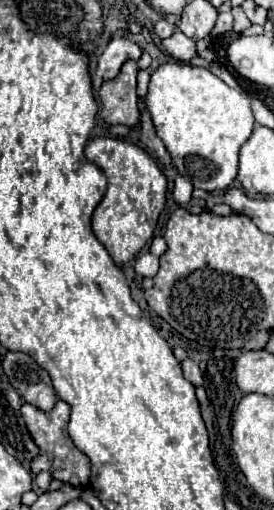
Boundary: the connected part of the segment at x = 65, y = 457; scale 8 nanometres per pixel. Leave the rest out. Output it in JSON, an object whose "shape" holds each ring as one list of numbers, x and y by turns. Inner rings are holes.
{"shape":[[58,401,50,413,44,413,38,407,24,403,20,411,22,411,22,417,26,421,26,427,28,427,34,443,40,447,40,457,32,463,32,473,50,471,54,479,60,479,60,481,70,483,74,487,86,489,90,485,90,459,80,449,76,449,76,445,72,443,72,439,66,433,70,405,66,401]]}

